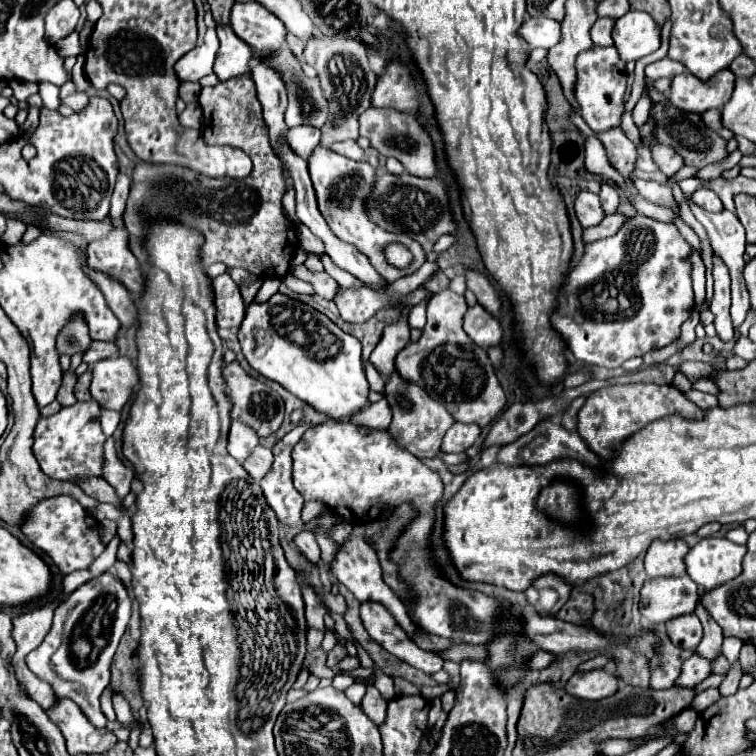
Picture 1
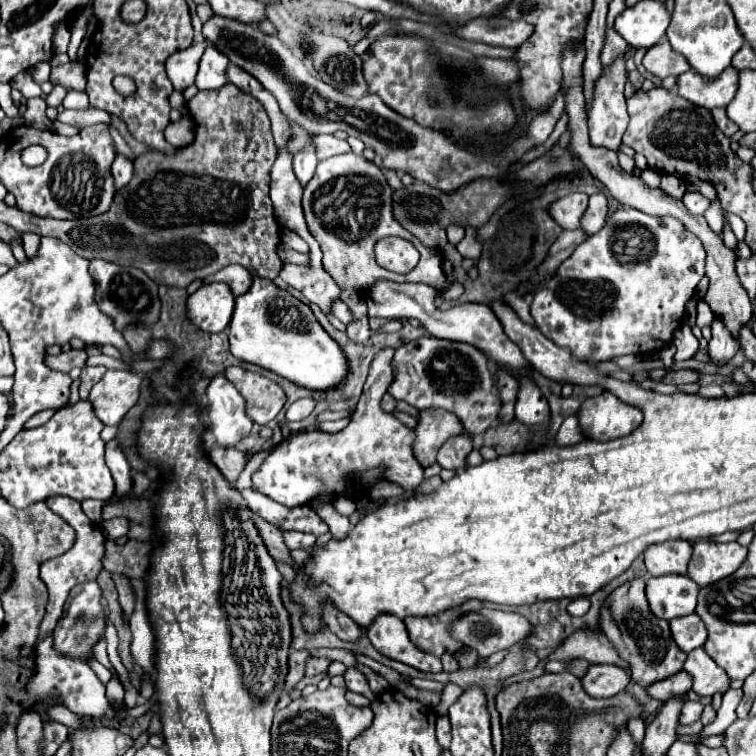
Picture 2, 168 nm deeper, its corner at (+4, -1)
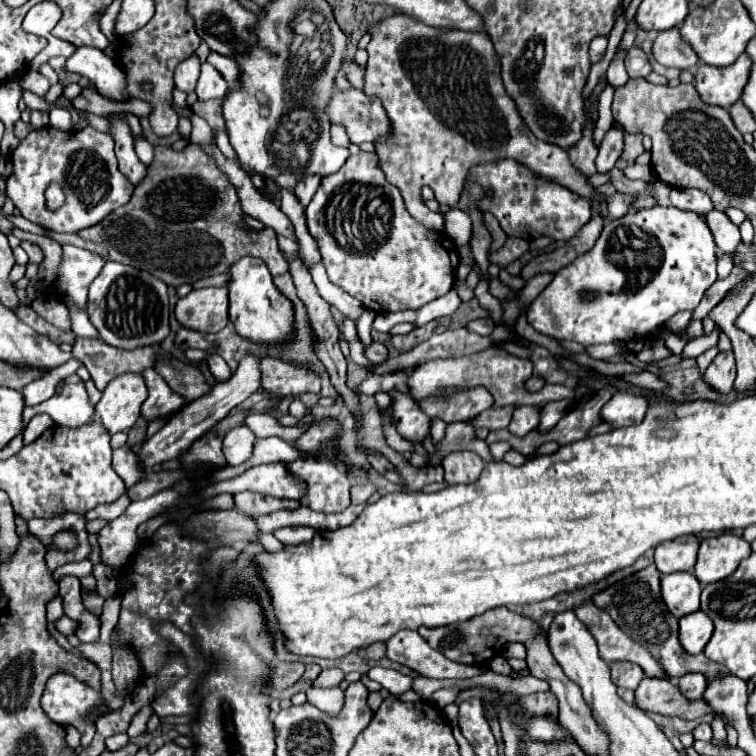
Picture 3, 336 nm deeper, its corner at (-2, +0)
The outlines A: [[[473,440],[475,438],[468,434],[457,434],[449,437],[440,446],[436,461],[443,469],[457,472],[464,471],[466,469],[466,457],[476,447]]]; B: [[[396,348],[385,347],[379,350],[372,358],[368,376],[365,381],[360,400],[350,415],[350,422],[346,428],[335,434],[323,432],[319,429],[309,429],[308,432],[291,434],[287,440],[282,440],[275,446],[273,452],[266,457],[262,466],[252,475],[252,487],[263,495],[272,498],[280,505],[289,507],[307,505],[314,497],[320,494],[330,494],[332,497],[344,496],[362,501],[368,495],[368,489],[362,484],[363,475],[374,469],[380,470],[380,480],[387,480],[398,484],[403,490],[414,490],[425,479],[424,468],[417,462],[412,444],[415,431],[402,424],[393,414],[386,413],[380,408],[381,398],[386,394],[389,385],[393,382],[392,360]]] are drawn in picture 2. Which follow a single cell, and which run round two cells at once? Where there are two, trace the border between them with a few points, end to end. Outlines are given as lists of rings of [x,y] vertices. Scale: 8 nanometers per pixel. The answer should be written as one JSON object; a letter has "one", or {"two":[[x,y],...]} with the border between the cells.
{"A":"one","B":"one"}

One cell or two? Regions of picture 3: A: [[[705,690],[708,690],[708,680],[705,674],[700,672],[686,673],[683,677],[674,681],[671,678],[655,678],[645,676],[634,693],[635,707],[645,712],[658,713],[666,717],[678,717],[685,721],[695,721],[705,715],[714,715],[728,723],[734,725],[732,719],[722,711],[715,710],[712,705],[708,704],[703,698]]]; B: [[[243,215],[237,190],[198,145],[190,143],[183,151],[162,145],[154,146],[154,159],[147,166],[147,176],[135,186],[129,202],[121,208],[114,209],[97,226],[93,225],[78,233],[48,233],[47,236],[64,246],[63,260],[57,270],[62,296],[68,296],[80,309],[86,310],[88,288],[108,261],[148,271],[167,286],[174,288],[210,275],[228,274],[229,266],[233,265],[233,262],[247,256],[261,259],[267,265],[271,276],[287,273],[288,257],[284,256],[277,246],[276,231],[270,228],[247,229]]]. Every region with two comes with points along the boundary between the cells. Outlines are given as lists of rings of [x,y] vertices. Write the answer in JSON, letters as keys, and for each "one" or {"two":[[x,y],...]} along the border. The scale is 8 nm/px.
{"A":{"two":[[675,681],[684,696],[691,699],[702,698]]},"B":{"two":[[64,246],[70,243],[92,250],[99,253],[106,261]]}}

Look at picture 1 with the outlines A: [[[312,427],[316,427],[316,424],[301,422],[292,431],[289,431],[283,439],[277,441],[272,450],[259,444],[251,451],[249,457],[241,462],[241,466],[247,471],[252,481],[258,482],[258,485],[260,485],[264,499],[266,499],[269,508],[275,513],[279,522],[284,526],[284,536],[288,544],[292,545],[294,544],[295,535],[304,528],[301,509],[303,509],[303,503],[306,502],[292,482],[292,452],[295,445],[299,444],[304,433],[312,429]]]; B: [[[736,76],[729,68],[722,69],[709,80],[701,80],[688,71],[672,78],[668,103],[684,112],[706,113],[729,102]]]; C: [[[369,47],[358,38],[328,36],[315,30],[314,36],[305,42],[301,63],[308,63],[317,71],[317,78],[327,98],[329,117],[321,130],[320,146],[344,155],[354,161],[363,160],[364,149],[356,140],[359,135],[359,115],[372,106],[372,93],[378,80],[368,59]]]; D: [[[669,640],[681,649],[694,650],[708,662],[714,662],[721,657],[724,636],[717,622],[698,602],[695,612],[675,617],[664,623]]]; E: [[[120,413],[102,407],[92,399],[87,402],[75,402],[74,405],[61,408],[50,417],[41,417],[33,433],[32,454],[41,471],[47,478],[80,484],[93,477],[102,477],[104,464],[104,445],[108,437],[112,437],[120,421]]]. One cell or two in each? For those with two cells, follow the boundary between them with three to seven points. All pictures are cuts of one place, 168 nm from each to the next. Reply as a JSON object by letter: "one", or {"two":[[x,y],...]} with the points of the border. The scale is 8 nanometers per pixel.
{"A":{"two":[[272,450],[270,468],[258,482]]},"B":"one","C":{"two":[[355,140],[347,138],[336,141],[330,148]]},"D":{"two":[[694,612],[703,630],[695,649]]},"E":{"two":[[102,409],[99,421],[102,432],[107,437]]}}

